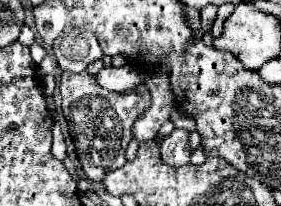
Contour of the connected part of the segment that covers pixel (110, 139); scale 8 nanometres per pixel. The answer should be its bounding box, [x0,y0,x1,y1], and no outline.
[60,72,152,182]

